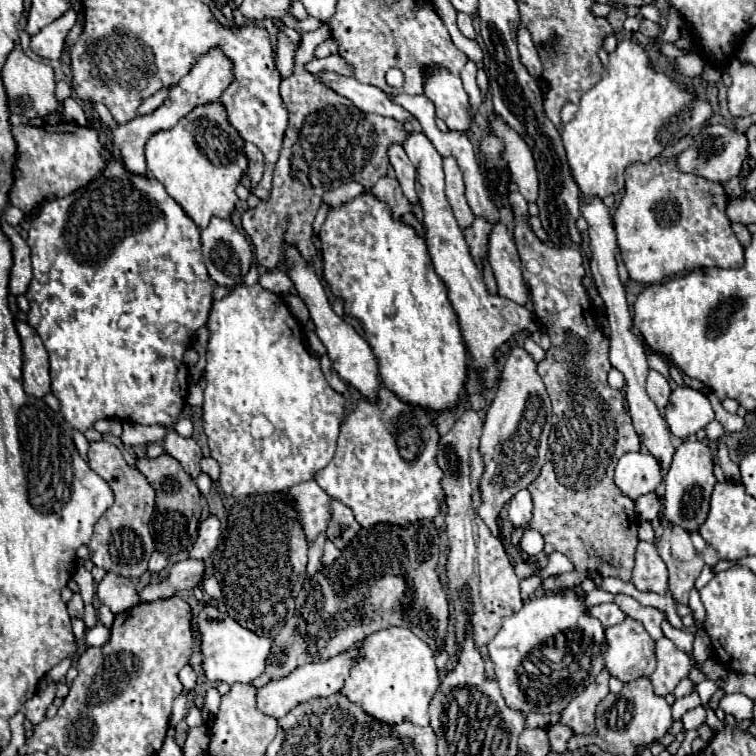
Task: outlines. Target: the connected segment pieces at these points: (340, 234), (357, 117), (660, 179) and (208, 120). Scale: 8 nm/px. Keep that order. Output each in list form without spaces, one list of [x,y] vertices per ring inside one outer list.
[[[369,193],[359,195],[339,209],[331,209],[321,227],[319,239],[325,261],[325,281],[331,285],[333,295],[345,301],[345,313],[359,319],[367,333],[365,339],[379,359],[383,385],[405,403],[419,405],[425,411],[445,413],[455,409],[465,391],[469,355],[459,331],[457,315],[447,297],[447,287],[433,269],[425,241],[413,231],[413,227],[395,221],[387,205]]]
[[[327,25],[305,33],[293,57],[293,73],[281,79],[281,99],[289,109],[289,127],[275,165],[273,191],[269,201],[261,201],[255,209],[247,209],[241,219],[245,233],[253,241],[257,261],[267,271],[285,263],[285,243],[287,247],[295,245],[299,255],[309,263],[317,255],[313,245],[313,219],[325,193],[323,181],[341,183],[339,177],[343,177],[343,183],[351,179],[369,189],[379,177],[387,175],[387,147],[391,147],[391,143],[401,145],[403,139],[407,139],[403,123],[373,113],[365,115],[349,99],[337,95],[313,73],[303,69],[301,59],[313,59],[313,49],[317,43],[327,41],[329,35],[331,31]]]
[[[669,157],[663,163],[657,159],[651,163],[631,163],[625,171],[625,195],[613,215],[617,245],[621,247],[629,277],[639,283],[659,283],[661,275],[673,277],[681,271],[703,267],[743,267],[743,247],[733,235],[731,221],[725,215],[727,203],[729,197],[719,183],[679,171],[677,157]]]
[[[213,101],[199,105],[173,129],[155,133],[145,145],[145,155],[149,173],[199,229],[207,227],[211,217],[229,219],[233,215],[237,203],[235,187],[247,173],[247,155],[245,141],[239,131],[231,127],[223,103]]]

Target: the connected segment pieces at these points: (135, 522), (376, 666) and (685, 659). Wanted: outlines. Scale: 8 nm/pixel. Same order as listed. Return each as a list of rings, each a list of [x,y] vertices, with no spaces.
[[[107,441],[89,445],[89,467],[109,483],[115,495],[115,503],[95,523],[93,537],[89,541],[91,561],[97,567],[123,577],[141,577],[147,571],[149,557],[155,549],[149,533],[149,521],[155,509],[155,491],[141,471],[129,467],[121,451]]]
[[[389,627],[377,631],[361,643],[361,649],[363,659],[355,663],[345,681],[345,697],[359,703],[369,715],[383,723],[409,721],[415,725],[427,725],[427,707],[439,687],[435,651],[405,627]]]
[[[661,637],[657,641],[655,653],[657,653],[657,669],[649,677],[655,687],[655,695],[673,693],[679,681],[685,679],[693,669],[693,661],[687,653],[677,649],[673,641],[669,641],[667,637]]]

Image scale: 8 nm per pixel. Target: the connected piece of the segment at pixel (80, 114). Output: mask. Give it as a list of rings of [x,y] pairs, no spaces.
[[[68,98],[64,101],[63,114],[67,121],[77,123],[81,126],[88,125],[83,107],[73,98]]]

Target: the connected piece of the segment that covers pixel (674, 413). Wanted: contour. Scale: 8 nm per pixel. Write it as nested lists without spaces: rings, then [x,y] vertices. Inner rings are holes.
[[[681,385],[671,393],[671,403],[665,409],[665,419],[673,437],[687,439],[711,423],[715,415],[711,401],[701,391],[691,389],[689,385]]]

